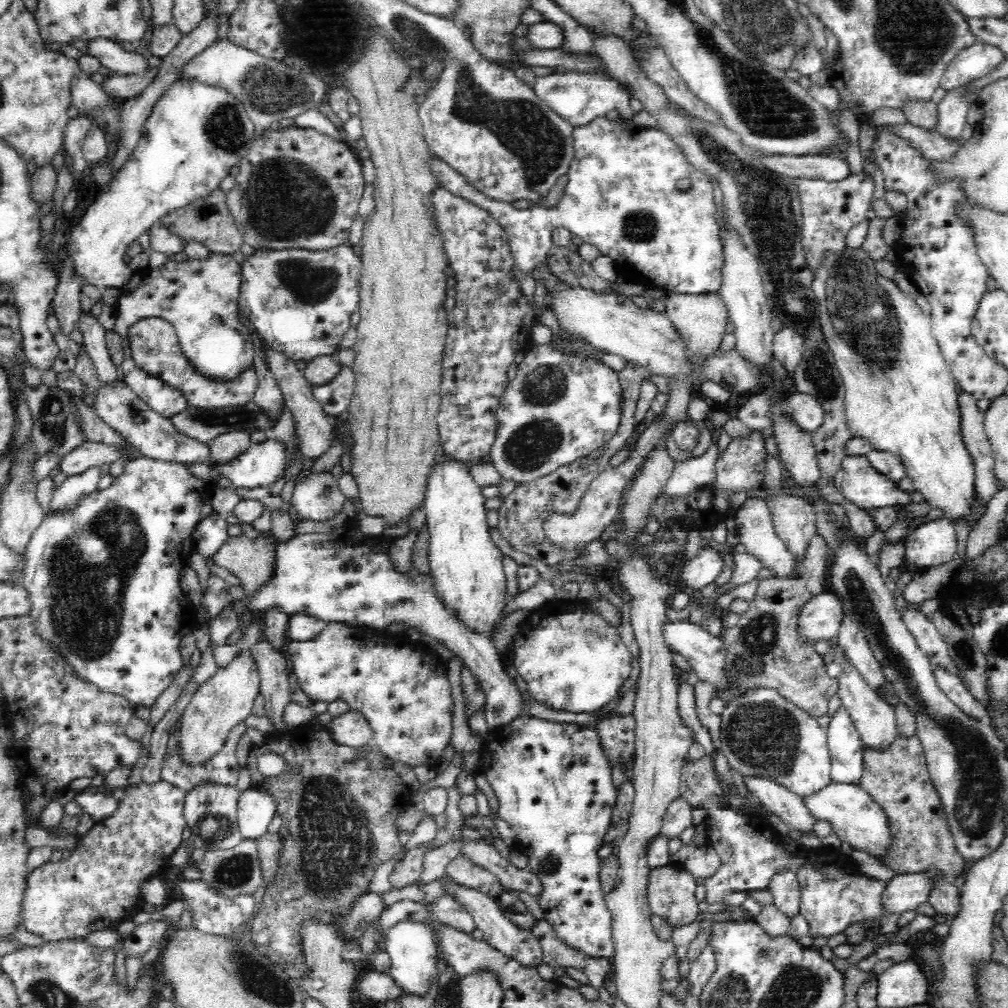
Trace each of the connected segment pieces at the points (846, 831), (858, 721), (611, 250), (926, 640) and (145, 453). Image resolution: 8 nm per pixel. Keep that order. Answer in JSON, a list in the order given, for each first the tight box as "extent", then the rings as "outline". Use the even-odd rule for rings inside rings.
[{"extent":[803,782,891,864],"outline":[[[831,782],[803,801],[815,820],[830,822],[840,841],[848,842],[852,848],[866,852],[883,864],[891,843],[888,817],[884,809],[859,784]]]},{"extent":[828,636,898,750],"outline":[[[837,636],[828,640],[829,652],[832,653],[833,661],[840,665],[839,675],[834,678],[838,681],[838,700],[840,706],[848,711],[848,715],[852,717],[854,725],[857,726],[857,732],[861,741],[876,750],[886,750],[890,746],[890,742],[898,736],[897,720],[895,717],[895,707],[888,706],[888,703],[882,701],[876,691],[872,690],[866,681],[862,678],[859,670],[849,661],[845,655],[842,645],[839,644]]]},{"extent":[430,116,723,295],"outline":[[[606,116],[596,118],[587,125],[580,125],[573,127],[573,147],[574,158],[570,163],[567,176],[567,182],[565,186],[564,194],[558,201],[556,206],[552,208],[542,208],[540,206],[533,205],[526,209],[516,209],[510,202],[503,202],[502,200],[492,200],[487,198],[483,192],[475,190],[473,184],[469,184],[465,178],[455,171],[448,163],[430,152],[430,172],[433,172],[434,177],[438,180],[438,186],[444,187],[448,192],[454,193],[464,197],[466,200],[472,201],[478,207],[486,209],[490,216],[494,217],[494,220],[498,221],[498,225],[504,229],[507,234],[509,244],[512,250],[512,255],[515,258],[515,264],[517,268],[522,272],[532,272],[532,268],[536,266],[538,262],[544,262],[547,260],[547,253],[553,246],[551,235],[557,229],[562,227],[570,231],[570,234],[576,234],[578,238],[582,239],[583,243],[592,244],[599,252],[600,255],[608,256],[616,263],[616,267],[619,268],[623,278],[630,279],[633,282],[643,284],[645,289],[659,288],[663,290],[666,295],[669,293],[677,295],[706,295],[710,292],[717,292],[722,282],[721,270],[722,270],[722,255],[723,249],[721,246],[720,236],[718,236],[718,225],[714,221],[714,200],[712,199],[712,181],[701,170],[698,170],[688,159],[684,156],[682,149],[674,142],[673,138],[668,136],[668,133],[664,132],[658,127],[638,126],[632,119],[608,120]],[[681,179],[690,179],[690,186],[687,189],[681,189],[677,187],[677,182]]]},{"extent":[902,603,967,688],"outline":[[[912,603],[906,604],[902,618],[904,624],[908,627],[908,631],[916,639],[918,648],[930,659],[931,666],[942,667],[948,673],[960,677],[960,681],[967,688],[963,676],[959,674],[959,668],[950,658],[946,641],[942,638],[932,621],[928,620],[925,614],[920,613]]]},{"extent":[94,378,209,465],"outline":[[[122,378],[101,384],[95,394],[94,409],[104,423],[118,431],[126,443],[138,450],[143,457],[184,465],[188,462],[207,463],[209,460],[208,444],[190,439],[176,431],[170,419],[150,408]]]}]

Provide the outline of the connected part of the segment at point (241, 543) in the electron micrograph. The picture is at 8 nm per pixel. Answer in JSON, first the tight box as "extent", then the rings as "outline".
{"extent":[208,535,277,638],"outline":[[[246,535],[229,536],[226,538],[226,542],[208,558],[216,566],[220,568],[226,568],[228,572],[231,572],[240,578],[240,582],[243,585],[245,594],[244,601],[246,602],[246,610],[241,610],[242,614],[239,615],[239,626],[241,627],[241,636],[244,638],[246,631],[253,622],[253,619],[257,616],[250,608],[247,607],[247,602],[250,602],[254,598],[254,594],[267,584],[273,577],[275,567],[275,549],[277,548],[277,539],[270,538],[270,536],[258,536],[255,539],[248,539]]]}

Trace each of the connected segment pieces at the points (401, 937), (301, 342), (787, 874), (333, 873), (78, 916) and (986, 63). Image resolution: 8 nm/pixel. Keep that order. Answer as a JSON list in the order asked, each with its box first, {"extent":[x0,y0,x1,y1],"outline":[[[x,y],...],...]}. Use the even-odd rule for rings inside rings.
[{"extent":[384,920,440,998],"outline":[[[405,920],[388,929],[385,938],[386,948],[384,951],[390,955],[390,961],[392,962],[388,970],[389,976],[396,981],[397,986],[401,989],[402,996],[424,998],[428,994],[428,990],[439,979],[440,973],[435,936],[433,936],[432,929]]]},{"extent":[238,245,363,362],"outline":[[[349,245],[322,251],[302,248],[256,249],[240,263],[241,287],[238,302],[241,322],[252,325],[274,350],[284,353],[293,361],[309,362],[318,356],[333,355],[338,349],[338,342],[351,327],[351,316],[359,307],[362,267],[363,262]]]},{"extent":[767,869,801,920],"outline":[[[780,869],[767,887],[772,894],[774,907],[790,920],[799,914],[801,888],[798,886],[798,878],[792,871]]]},{"extent":[250,723,416,980],"outline":[[[317,723],[305,724],[284,734],[269,734],[263,744],[252,750],[258,755],[269,751],[279,753],[289,764],[299,764],[301,769],[297,775],[294,772],[286,772],[280,776],[264,777],[263,781],[254,787],[274,797],[276,813],[281,816],[283,823],[278,832],[282,841],[278,868],[273,882],[266,886],[250,937],[260,955],[266,955],[272,963],[282,967],[290,978],[300,980],[308,974],[302,926],[306,921],[316,919],[319,924],[334,929],[336,937],[343,942],[343,947],[351,942],[352,938],[342,932],[341,925],[352,911],[354,903],[364,894],[371,892],[369,885],[378,866],[388,862],[401,850],[397,818],[413,803],[416,795],[409,790],[392,766],[386,764],[388,758],[378,751],[373,741],[359,749],[336,744],[327,728],[320,728]],[[354,766],[369,768],[368,776],[353,780],[348,774],[350,770],[346,768]]]},{"extent":[20,780,186,942],"outline":[[[161,780],[157,783],[142,783],[135,789],[125,791],[116,812],[110,818],[95,822],[92,830],[80,838],[78,848],[66,862],[37,866],[27,878],[27,888],[22,896],[20,921],[30,933],[42,937],[45,942],[80,939],[91,931],[118,927],[138,908],[140,882],[148,878],[164,879],[168,860],[176,851],[186,823],[182,816],[184,793],[173,784]]]},{"extent":[939,41,1005,91],"outline":[[[977,41],[954,57],[939,80],[939,87],[946,91],[958,88],[995,71],[1005,60],[1000,49]]]}]

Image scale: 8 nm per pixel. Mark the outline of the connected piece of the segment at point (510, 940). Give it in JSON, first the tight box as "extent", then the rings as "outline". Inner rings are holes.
{"extent":[442,874,543,967],"outline":[[[444,874],[442,880],[446,882],[446,893],[453,896],[470,913],[475,923],[475,928],[484,933],[483,940],[486,940],[490,946],[496,948],[500,953],[508,956],[514,961],[520,962],[524,967],[538,967],[543,964],[543,953],[538,940],[532,935],[531,930],[524,930],[512,923],[500,909],[497,898],[489,897],[482,892],[472,888],[466,888],[466,885],[454,883],[448,875]]]}

